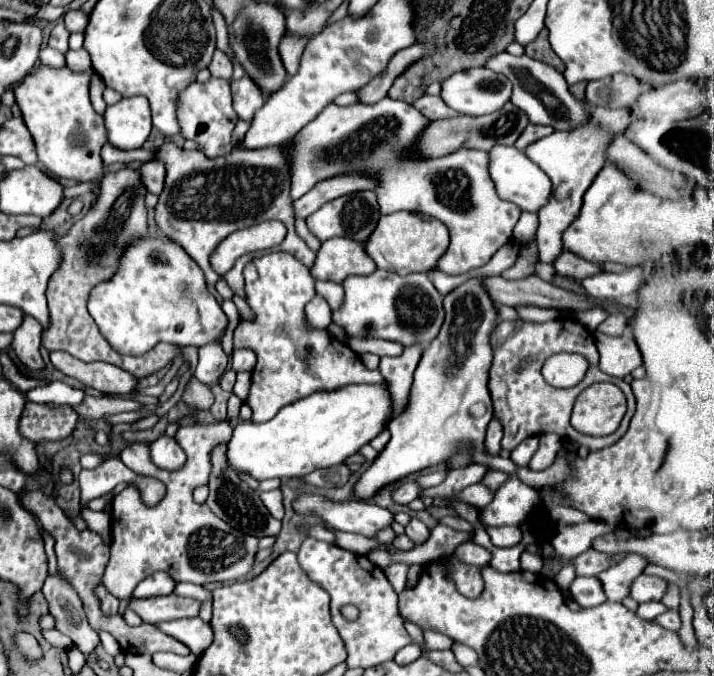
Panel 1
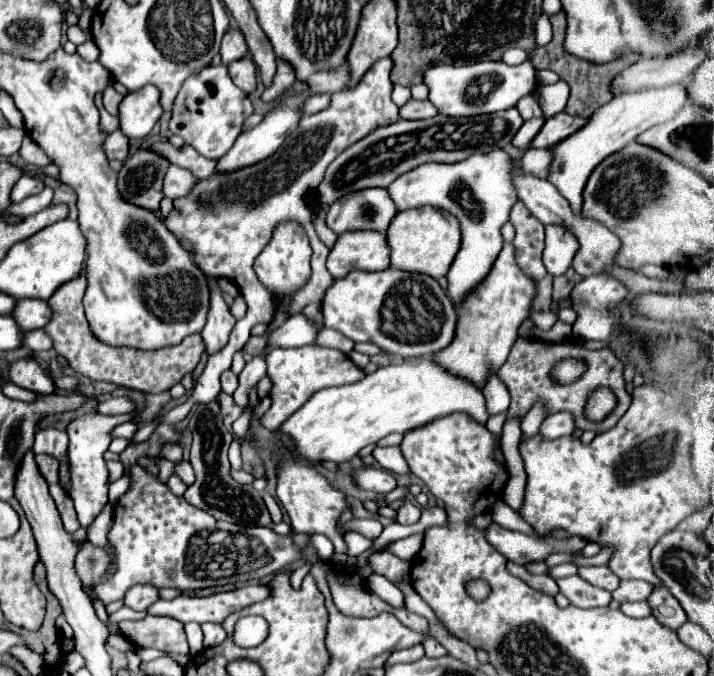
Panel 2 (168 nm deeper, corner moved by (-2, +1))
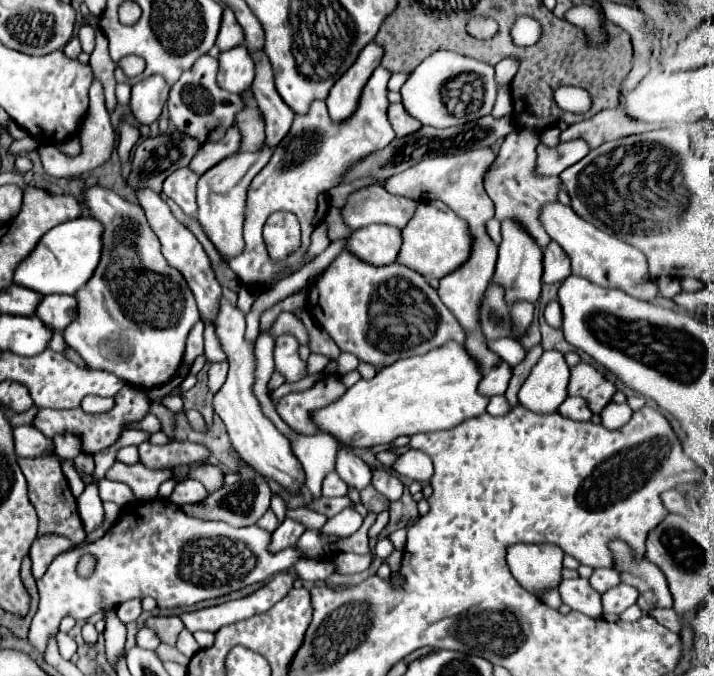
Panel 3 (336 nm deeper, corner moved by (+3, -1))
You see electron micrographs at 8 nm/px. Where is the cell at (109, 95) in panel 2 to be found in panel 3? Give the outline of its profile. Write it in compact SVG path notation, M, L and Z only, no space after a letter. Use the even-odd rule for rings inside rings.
M102 30L96 32L96 48L90 56L90 66L92 66L92 72L96 74L96 78L100 78L102 86L104 86L106 108L108 108L108 112L112 112L114 106L116 106L116 96L114 96L114 88L116 88L114 68L116 68L116 62L108 54L108 40L106 40Z

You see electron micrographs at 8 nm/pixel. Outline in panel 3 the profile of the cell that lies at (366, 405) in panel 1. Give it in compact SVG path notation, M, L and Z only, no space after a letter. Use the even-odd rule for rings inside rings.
M446 342L440 350L402 358L382 368L372 380L360 380L346 394L312 414L314 422L344 446L390 444L398 436L434 432L458 426L468 418L482 416L490 402L478 392L480 366L464 344Z

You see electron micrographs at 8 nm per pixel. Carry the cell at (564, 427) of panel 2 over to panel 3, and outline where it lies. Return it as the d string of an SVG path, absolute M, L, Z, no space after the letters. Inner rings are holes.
M580 396L566 398L566 402L558 408L558 412L572 420L590 420L592 418L592 412L588 410L588 402L584 402L584 398L580 398Z

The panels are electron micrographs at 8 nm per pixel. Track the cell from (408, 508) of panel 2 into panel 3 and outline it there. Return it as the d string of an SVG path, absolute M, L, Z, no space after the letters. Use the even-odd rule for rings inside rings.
M372 468L372 486L384 494L390 502L398 500L402 496L402 482L398 480L398 476L390 474L388 470L384 468Z

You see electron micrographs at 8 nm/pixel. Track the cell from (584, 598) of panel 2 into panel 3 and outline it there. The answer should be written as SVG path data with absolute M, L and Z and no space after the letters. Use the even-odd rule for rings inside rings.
M584 578L576 580L562 580L558 586L562 602L568 604L572 610L582 612L590 618L602 616L602 600L596 590L592 590L590 582Z

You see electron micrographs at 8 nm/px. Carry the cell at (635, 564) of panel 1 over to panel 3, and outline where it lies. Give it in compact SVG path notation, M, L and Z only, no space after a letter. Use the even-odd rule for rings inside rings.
M596 568L594 574L590 576L590 586L592 586L596 592L600 592L600 594L604 594L606 590L618 586L618 582L620 582L620 576L618 576L618 572L612 570L612 568Z

